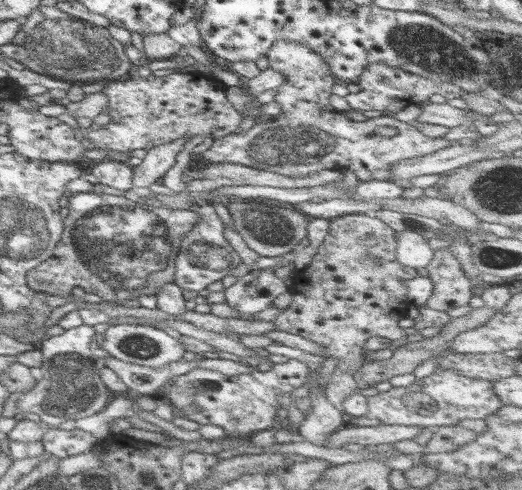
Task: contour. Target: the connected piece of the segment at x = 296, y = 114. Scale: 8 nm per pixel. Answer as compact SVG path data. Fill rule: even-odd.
M291 39L277 40L271 43L266 58L268 66L283 75L283 83L275 88L273 96L283 114L280 112L276 120L253 124L248 130L235 130L208 141L209 148L197 154L198 157L212 164L254 166L288 177L302 177L321 169L345 169L351 171L358 181L385 181L390 180L393 163L437 152L452 144L445 137L434 139L425 136L409 122L395 120L390 114L368 118L365 122L353 122L339 116L335 110L323 110L323 106L330 104L331 86L335 78L321 57L301 43ZM381 126L393 128L397 134L389 137L377 135L375 130Z

